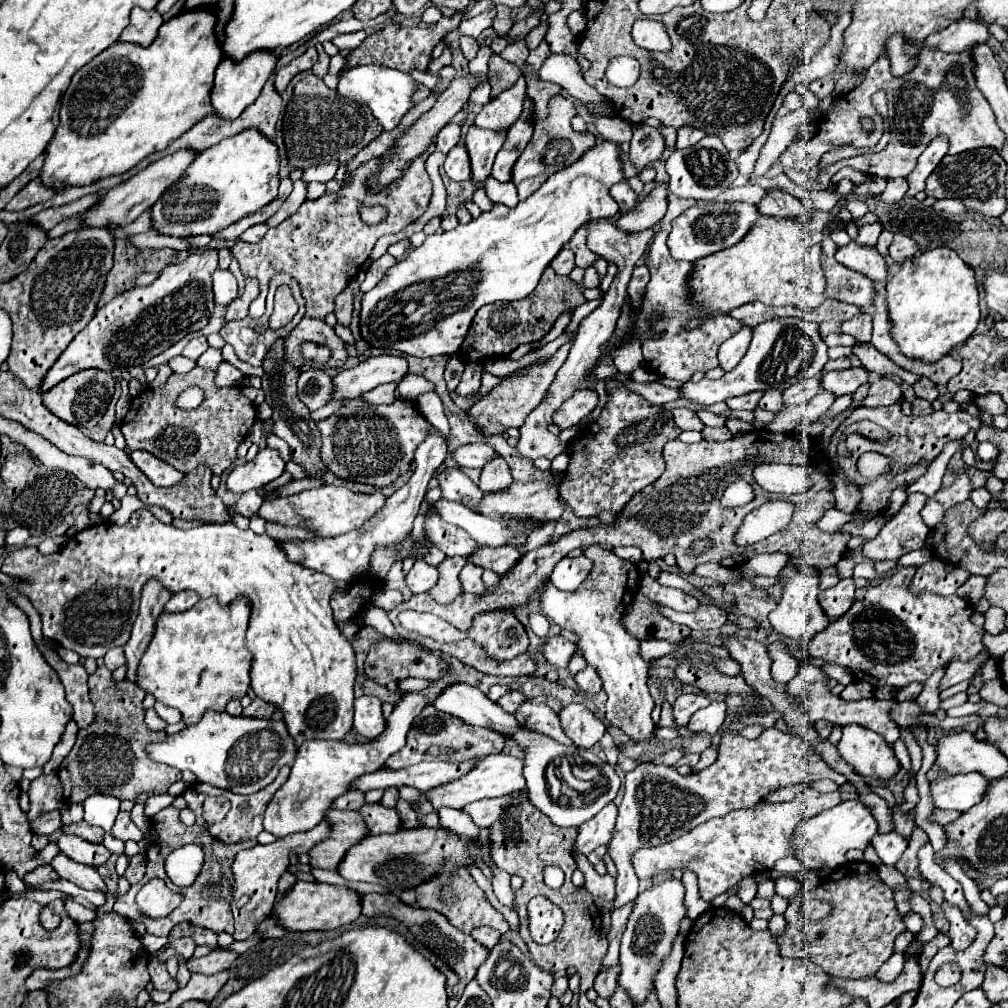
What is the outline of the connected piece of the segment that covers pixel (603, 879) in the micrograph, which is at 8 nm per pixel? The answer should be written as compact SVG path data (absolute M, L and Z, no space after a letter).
M573 854L577 868L583 872L585 876L585 884L583 888L587 888L595 900L595 906L601 910L613 910L613 900L615 900L615 877L605 874L597 874L593 864L587 860L585 854Z

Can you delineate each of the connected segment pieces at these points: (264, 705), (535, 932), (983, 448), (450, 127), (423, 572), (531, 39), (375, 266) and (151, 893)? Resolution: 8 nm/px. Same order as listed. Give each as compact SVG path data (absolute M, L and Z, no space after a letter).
M255 698L245 710L243 716L257 716L257 718L271 718L275 714L275 706L271 706L269 702L263 702L261 698Z
M543 896L532 898L528 905L529 932L539 944L549 944L557 938L563 926L563 910Z
M979 442L979 448L977 448L977 456L983 460L983 462L993 462L997 458L999 450L995 444L991 442Z
M447 124L435 138L435 150L447 154L459 142L459 136L461 136L461 124Z
M417 560L413 568L405 574L405 582L413 594L429 592L437 582L437 568L425 564L423 560Z
M544 13L540 18L539 25L534 28L527 36L526 42L529 50L533 50L538 47L538 45L544 40L545 34L547 32L547 20L548 15Z
M383 254L379 260L375 260L375 262L369 266L365 280L361 282L361 292L369 292L369 290L385 276L385 272L387 272L391 266L395 266L395 262L397 262L397 260L395 260L391 254Z
M161 878L149 880L137 894L137 906L145 916L167 916L183 902L183 896L169 890Z

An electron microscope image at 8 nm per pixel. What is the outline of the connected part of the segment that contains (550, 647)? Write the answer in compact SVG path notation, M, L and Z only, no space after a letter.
M551 636L545 640L545 658L555 668L567 668L571 656L575 654L575 644L563 636Z

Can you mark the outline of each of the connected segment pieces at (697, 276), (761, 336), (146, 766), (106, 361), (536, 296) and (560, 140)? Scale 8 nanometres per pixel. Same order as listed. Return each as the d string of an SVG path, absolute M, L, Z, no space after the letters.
M763 214L757 218L755 226L743 236L741 242L735 246L721 250L719 254L711 254L707 258L701 258L695 264L695 272L691 278L693 298L703 304L703 314L715 314L715 312L731 312L737 306L743 306L747 302L763 302L767 306L779 308L779 306L799 306L803 312L815 310L819 304L825 302L823 294L813 294L809 288L811 278L811 264L807 258L809 250L809 228L799 218L765 218Z
M795 316L771 318L767 322L753 326L751 346L749 346L747 354L743 356L743 360L733 370L729 370L719 380L703 378L701 382L691 382L691 380L683 382L683 386L679 388L679 396L689 402L697 402L701 406L711 406L711 404L723 402L731 396L747 394L753 390L763 390L763 392L769 388L785 390L791 384L807 378L807 376L819 374L827 360L829 360L827 344L823 342L823 338L819 334L817 322L805 322Z
M99 666L93 674L89 674L87 682L89 682L89 696L91 696L91 702L95 706L95 722L91 724L91 728L79 730L73 750L63 758L63 762L57 770L57 776L63 784L65 802L83 804L83 800L91 794L111 794L119 800L143 802L153 794L165 794L167 788L173 782L181 780L181 772L167 766L167 764L159 764L159 762L147 758L147 742L163 742L163 738L167 738L167 734L143 728L145 726L145 722L143 722L145 712L143 712L141 702L145 698L145 692L139 686L135 686L133 682L127 682L127 680L123 680L119 684L113 684L111 682L111 672L105 666Z
M215 248L193 252L187 260L165 266L153 284L145 288L133 288L127 290L127 294L115 296L71 340L67 350L59 356L55 366L45 376L43 392L85 368L111 370L139 366L161 354L187 334L205 328L213 312L211 276L217 270L217 254L219 252Z
M547 268L537 288L527 298L519 302L495 302L483 306L483 310L475 314L475 322L471 324L471 330L459 350L459 356L465 362L481 362L483 358L507 356L521 344L541 340L547 334L547 330L551 330L561 312L577 308L583 302L585 296L581 288L569 276L559 276L555 274L555 270Z
M557 94L549 102L547 118L535 122L533 138L529 140L527 148L523 150L523 154L519 156L519 160L515 162L515 166L511 170L511 182L517 186L519 200L525 200L527 196L531 196L531 192L535 192L537 186L541 186L549 174L555 174L563 166L573 164L583 154L583 150L587 150L595 144L595 136L591 132L575 132L571 128L571 120L575 114L577 114L575 104L569 98Z

